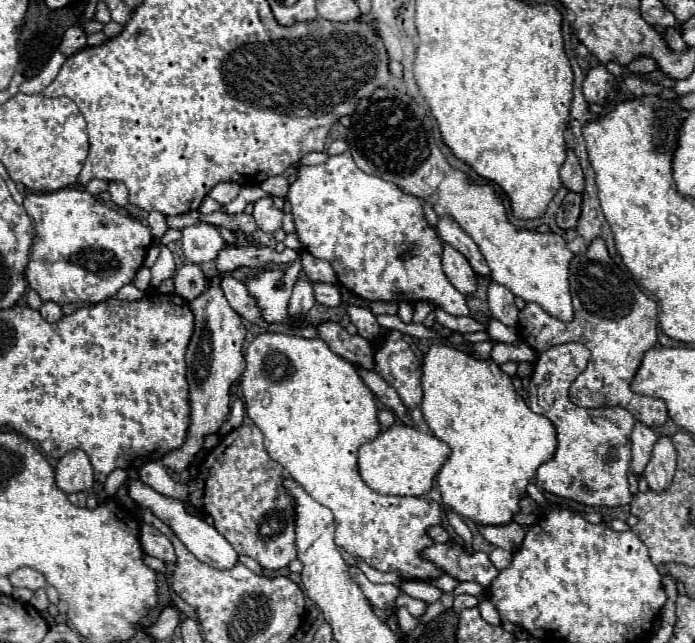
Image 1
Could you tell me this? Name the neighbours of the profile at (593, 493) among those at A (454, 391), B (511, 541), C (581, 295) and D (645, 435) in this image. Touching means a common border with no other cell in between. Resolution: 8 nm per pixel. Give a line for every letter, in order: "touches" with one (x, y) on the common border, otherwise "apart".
A: touches (555, 431)
B: apart
C: touches (579, 374)
D: touches (630, 446)

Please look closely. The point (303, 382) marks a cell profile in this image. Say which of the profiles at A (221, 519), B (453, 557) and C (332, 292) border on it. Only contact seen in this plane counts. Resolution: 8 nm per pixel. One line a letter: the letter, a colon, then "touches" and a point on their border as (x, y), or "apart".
A: touches (267, 451)
B: touches (429, 546)
C: apart

